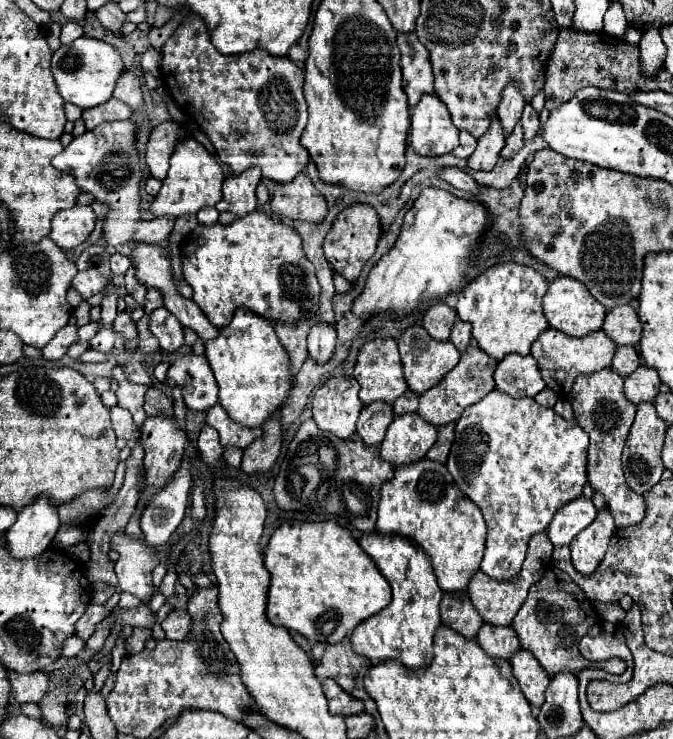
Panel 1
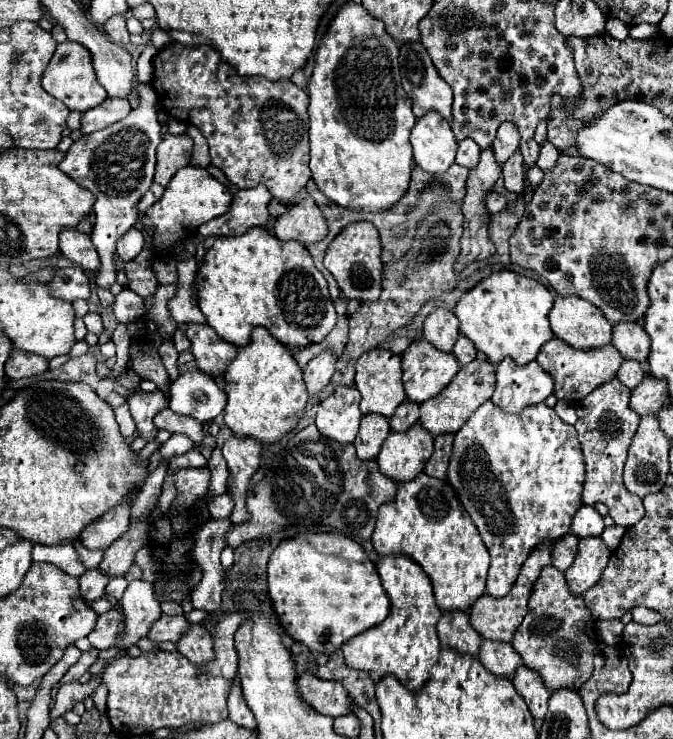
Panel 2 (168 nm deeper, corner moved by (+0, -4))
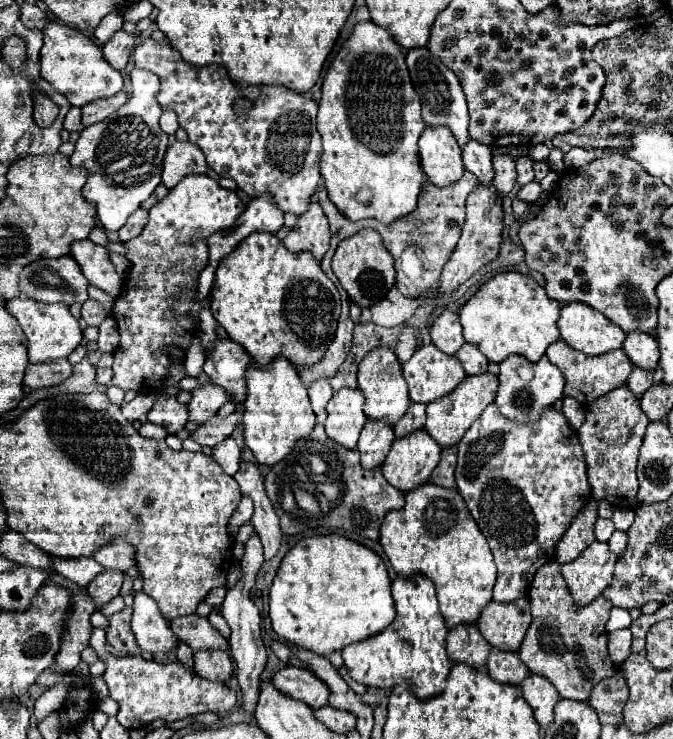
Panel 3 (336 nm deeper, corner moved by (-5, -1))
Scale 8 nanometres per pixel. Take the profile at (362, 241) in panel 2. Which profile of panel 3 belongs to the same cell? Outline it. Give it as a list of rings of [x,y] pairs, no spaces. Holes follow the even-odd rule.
[[[372,228],[360,230],[358,234],[342,240],[338,244],[336,254],[332,258],[332,270],[338,276],[342,288],[348,292],[350,300],[356,302],[360,308],[370,308],[372,304],[380,302],[396,282],[394,260],[390,256],[390,252],[384,248],[380,234]]]

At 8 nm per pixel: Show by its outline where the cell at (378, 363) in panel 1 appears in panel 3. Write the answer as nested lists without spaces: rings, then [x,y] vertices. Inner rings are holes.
[[[378,346],[376,350],[368,352],[366,358],[360,362],[358,388],[364,394],[364,414],[372,420],[384,420],[394,426],[396,420],[400,420],[400,416],[404,416],[404,412],[410,406],[406,380],[402,376],[402,366],[396,354],[386,346]]]

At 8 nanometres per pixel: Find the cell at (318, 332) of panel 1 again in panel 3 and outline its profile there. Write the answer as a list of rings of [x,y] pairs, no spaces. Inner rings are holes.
[[[316,380],[310,388],[308,388],[308,396],[310,396],[310,402],[312,402],[312,410],[316,414],[316,422],[318,424],[324,424],[326,420],[326,404],[328,400],[332,398],[332,388],[328,384],[328,380]]]

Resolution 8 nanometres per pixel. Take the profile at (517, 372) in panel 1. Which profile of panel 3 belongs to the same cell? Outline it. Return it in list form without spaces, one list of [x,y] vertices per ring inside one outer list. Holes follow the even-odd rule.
[[[508,356],[504,362],[500,362],[500,388],[496,394],[496,406],[508,420],[520,422],[520,424],[532,424],[540,420],[542,412],[550,406],[554,406],[556,400],[564,398],[564,376],[558,372],[556,366],[550,364],[546,356],[540,358],[540,362],[528,362],[522,356]]]

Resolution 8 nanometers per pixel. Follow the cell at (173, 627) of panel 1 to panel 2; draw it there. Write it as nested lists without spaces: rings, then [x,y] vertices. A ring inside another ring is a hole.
[[[191,623],[187,633],[183,633],[183,637],[175,645],[177,645],[179,653],[183,653],[187,659],[191,659],[191,663],[201,665],[201,663],[213,659],[213,639],[205,625]]]

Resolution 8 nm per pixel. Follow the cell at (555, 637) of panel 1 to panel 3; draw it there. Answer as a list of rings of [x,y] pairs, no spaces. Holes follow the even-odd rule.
[[[558,562],[544,564],[528,590],[528,600],[532,608],[532,624],[518,650],[520,660],[532,674],[540,674],[552,682],[562,698],[584,702],[588,700],[592,688],[612,676],[616,664],[610,660],[606,650],[606,622],[612,610],[612,602],[598,596],[584,608],[576,608],[568,592],[568,586],[560,574]]]

